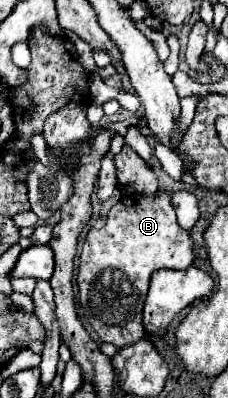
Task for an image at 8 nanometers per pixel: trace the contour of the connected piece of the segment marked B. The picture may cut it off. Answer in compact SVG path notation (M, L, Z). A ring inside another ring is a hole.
M168 193L154 195L124 195L108 213L108 221L102 229L90 229L86 241L82 245L80 255L80 271L78 271L78 315L84 319L88 327L96 331L100 341L112 343L118 349L134 345L144 337L142 325L142 305L148 293L150 275L158 269L188 269L194 263L194 241L188 231L184 231L170 203Z

